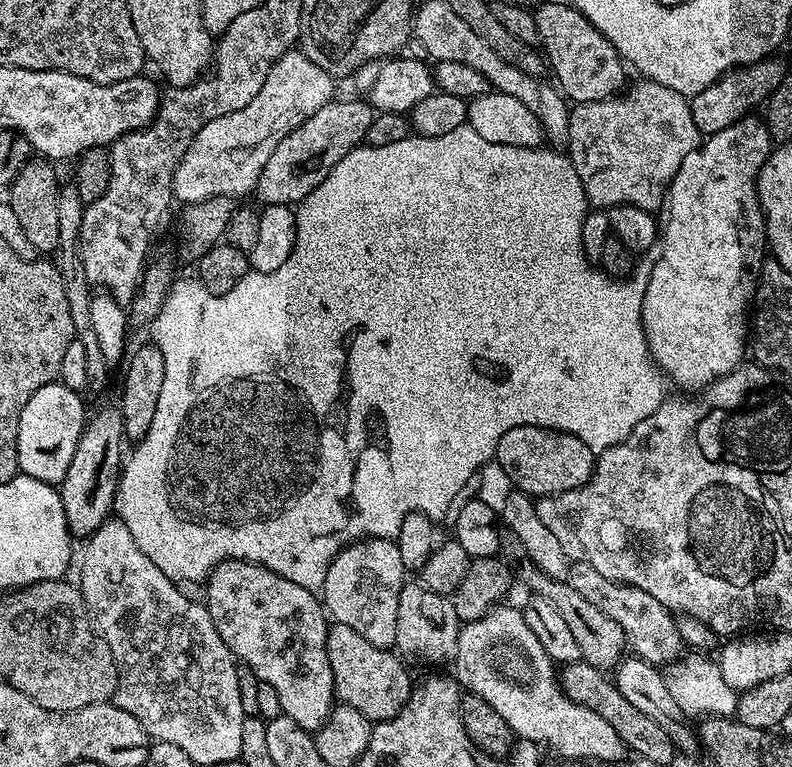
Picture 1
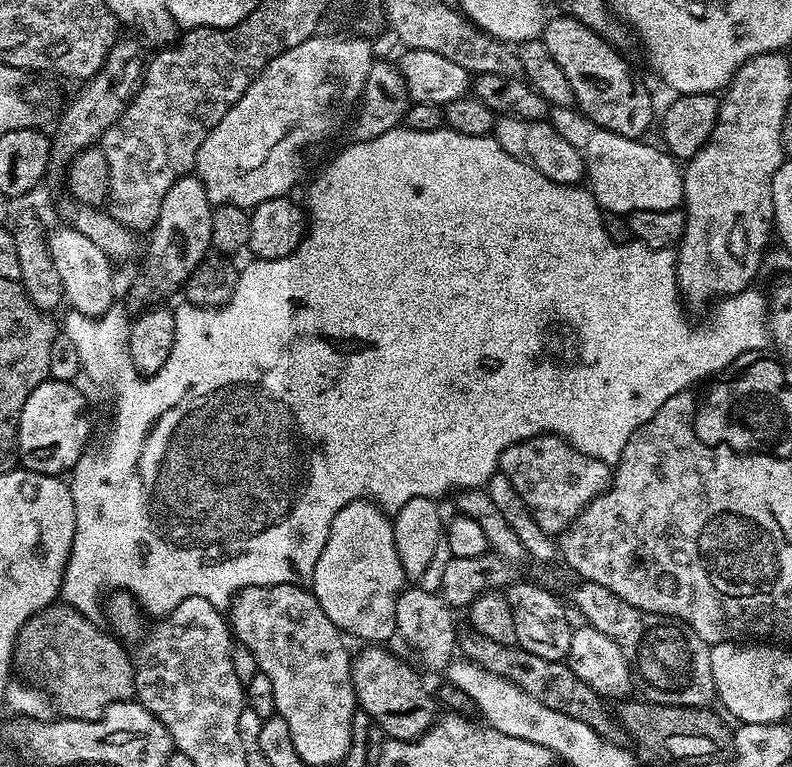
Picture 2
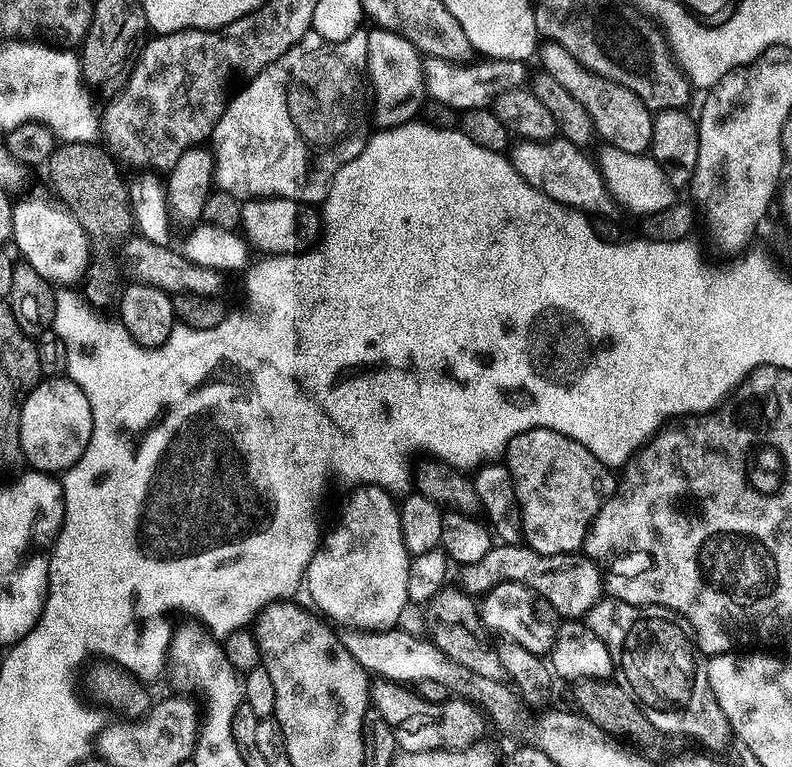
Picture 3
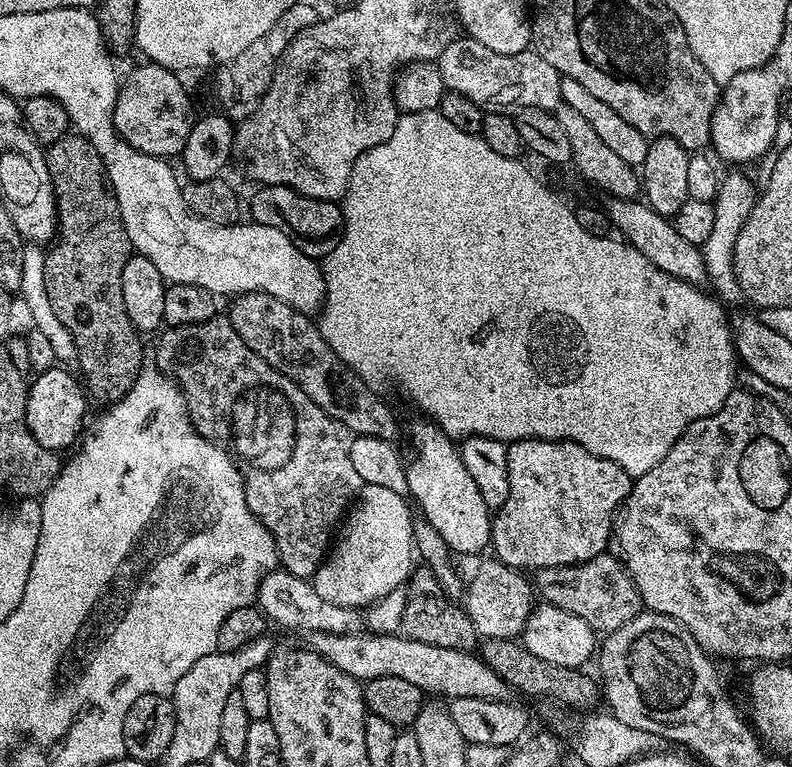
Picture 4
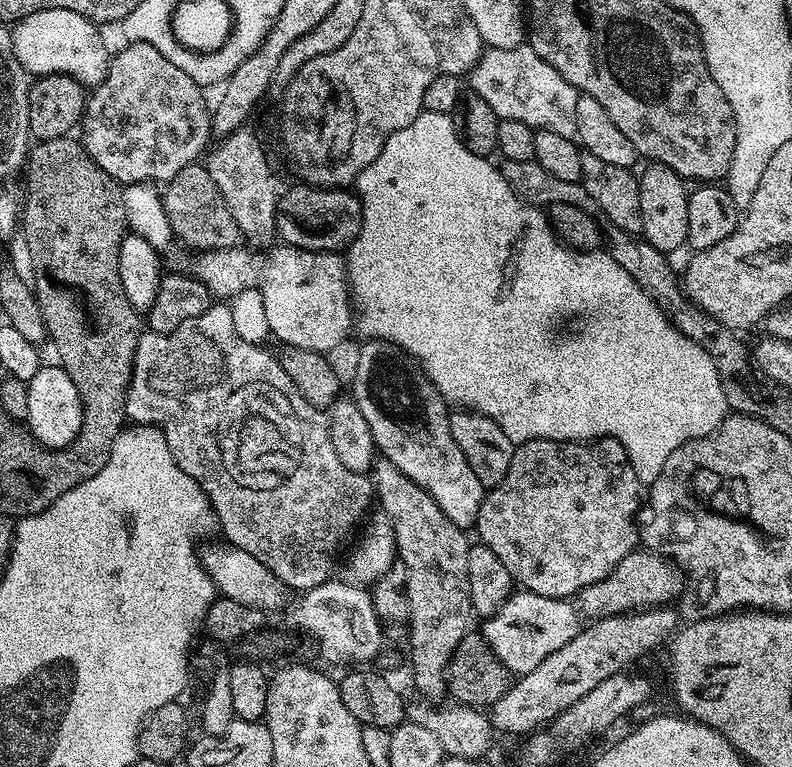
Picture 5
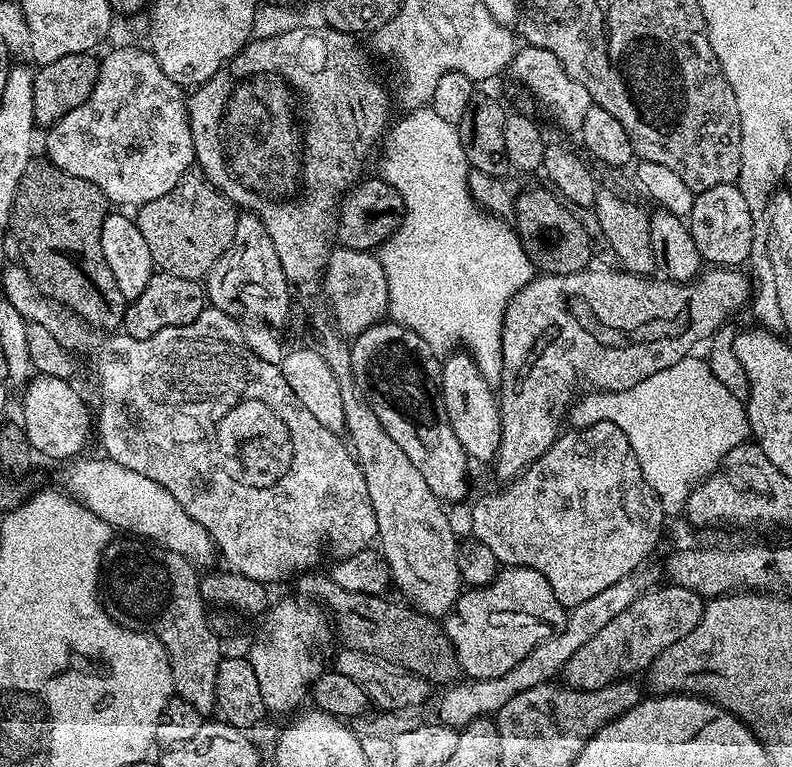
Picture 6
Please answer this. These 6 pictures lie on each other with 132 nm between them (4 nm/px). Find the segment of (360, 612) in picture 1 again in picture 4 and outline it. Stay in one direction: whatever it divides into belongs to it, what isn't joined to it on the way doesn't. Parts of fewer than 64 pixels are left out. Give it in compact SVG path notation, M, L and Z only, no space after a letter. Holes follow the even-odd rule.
M368 484L361 487L359 497L351 505L324 563L316 571L315 576L311 577L314 590L318 590L318 594L322 594L326 602L334 602L334 606L343 608L364 610L369 605L383 599L395 588L404 588L407 585L414 571L414 563L412 564L412 556L414 560L413 509L410 504L410 509L408 509L407 503L409 504L409 501L405 496L396 494L389 487Z

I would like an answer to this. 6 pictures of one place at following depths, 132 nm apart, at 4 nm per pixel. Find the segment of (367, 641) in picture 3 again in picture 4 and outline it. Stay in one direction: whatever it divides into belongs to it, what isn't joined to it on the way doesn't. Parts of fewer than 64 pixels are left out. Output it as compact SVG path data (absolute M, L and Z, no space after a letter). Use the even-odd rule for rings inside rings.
M286 570L266 573L256 592L256 600L260 611L271 623L273 620L274 623L281 624L284 628L293 628L296 632L325 632L349 636L359 633L362 628L362 616L357 609L334 606L334 602L326 602L326 598L322 598L322 594L314 590L311 579L295 576Z

